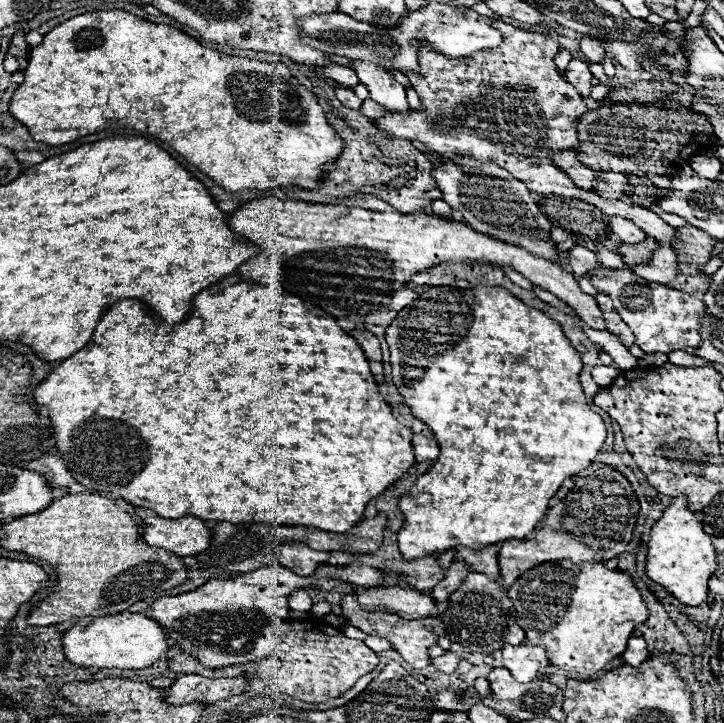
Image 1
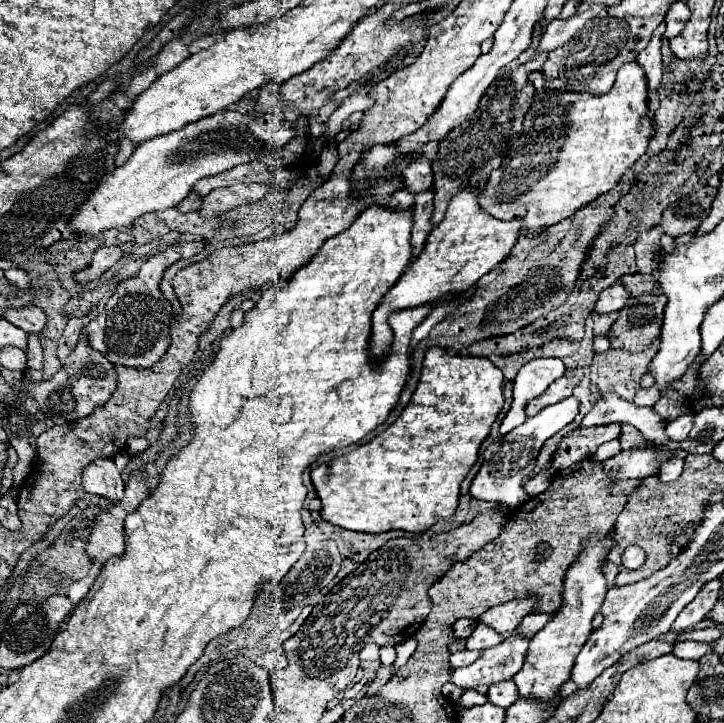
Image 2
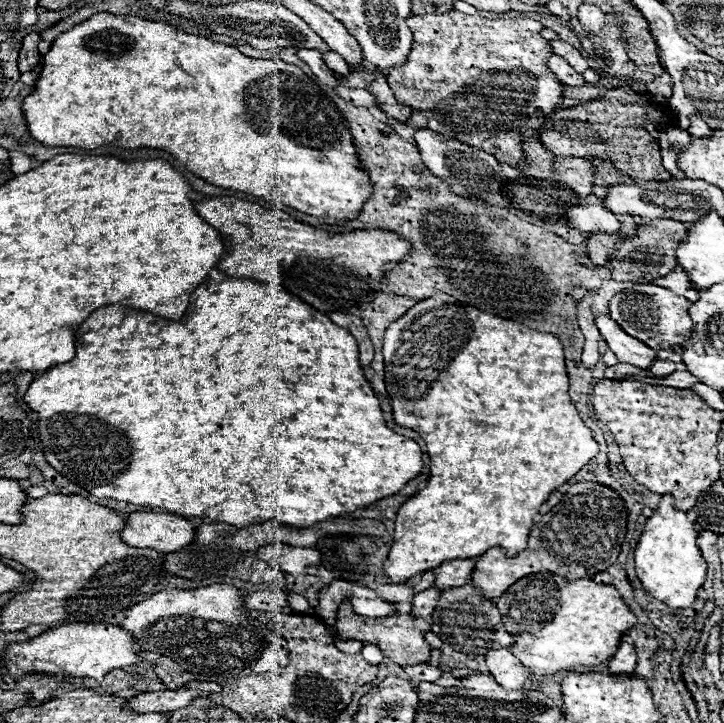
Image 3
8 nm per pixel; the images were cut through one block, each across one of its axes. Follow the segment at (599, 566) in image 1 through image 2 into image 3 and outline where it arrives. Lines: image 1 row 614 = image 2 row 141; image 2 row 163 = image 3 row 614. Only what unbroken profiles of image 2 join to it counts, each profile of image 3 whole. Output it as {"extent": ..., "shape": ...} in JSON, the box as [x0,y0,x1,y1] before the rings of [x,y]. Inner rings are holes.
{"extent":[500,572,636,676],"shape":[[[538,572],[514,582],[500,598],[500,614],[504,616],[504,626],[516,636],[512,652],[524,666],[536,676],[550,676],[558,670],[572,670],[576,666],[598,666],[616,654],[620,638],[636,624],[634,612],[626,606],[622,596],[612,584],[598,584],[592,578],[566,580],[554,572]]]}

